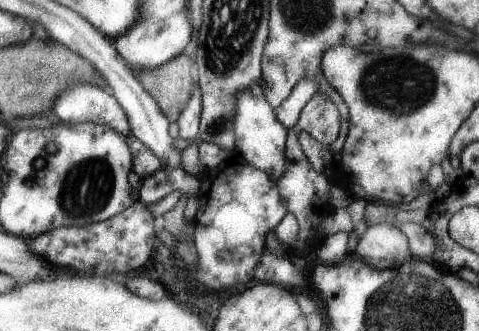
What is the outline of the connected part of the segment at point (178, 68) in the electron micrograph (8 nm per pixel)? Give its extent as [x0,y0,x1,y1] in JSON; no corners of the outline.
[136,51,197,123]

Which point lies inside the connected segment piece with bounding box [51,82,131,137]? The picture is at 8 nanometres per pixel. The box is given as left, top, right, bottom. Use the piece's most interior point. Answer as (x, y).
(83, 102)

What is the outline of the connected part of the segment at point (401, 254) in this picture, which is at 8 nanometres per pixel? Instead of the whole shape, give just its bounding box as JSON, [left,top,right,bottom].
[354,221,414,264]

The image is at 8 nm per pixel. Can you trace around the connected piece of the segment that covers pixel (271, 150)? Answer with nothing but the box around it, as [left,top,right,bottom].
[234,88,287,182]

